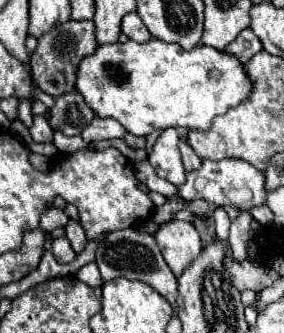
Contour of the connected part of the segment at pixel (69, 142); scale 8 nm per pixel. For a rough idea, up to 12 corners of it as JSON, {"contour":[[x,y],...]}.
{"contour":[[55,132],[53,144],[59,152],[71,154],[87,146],[79,136],[69,138]]}

